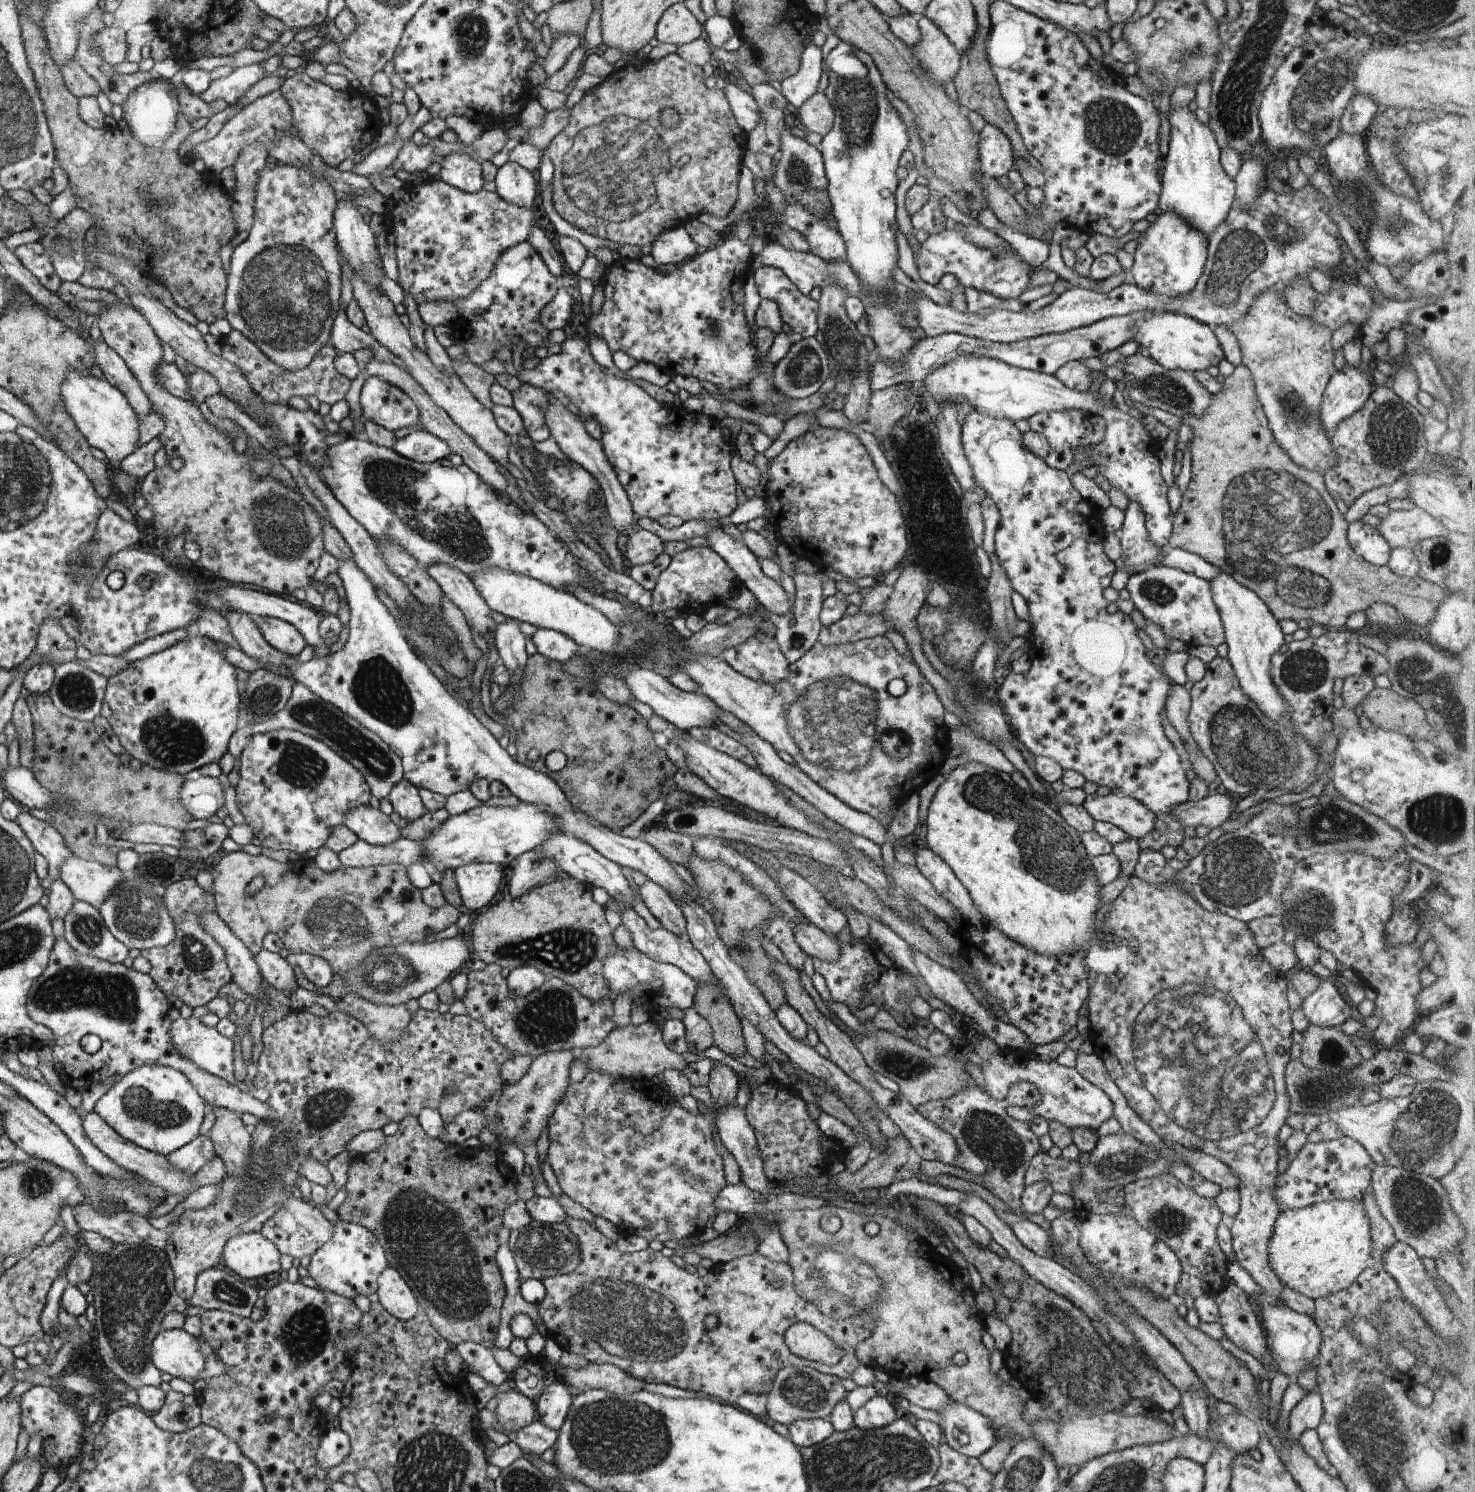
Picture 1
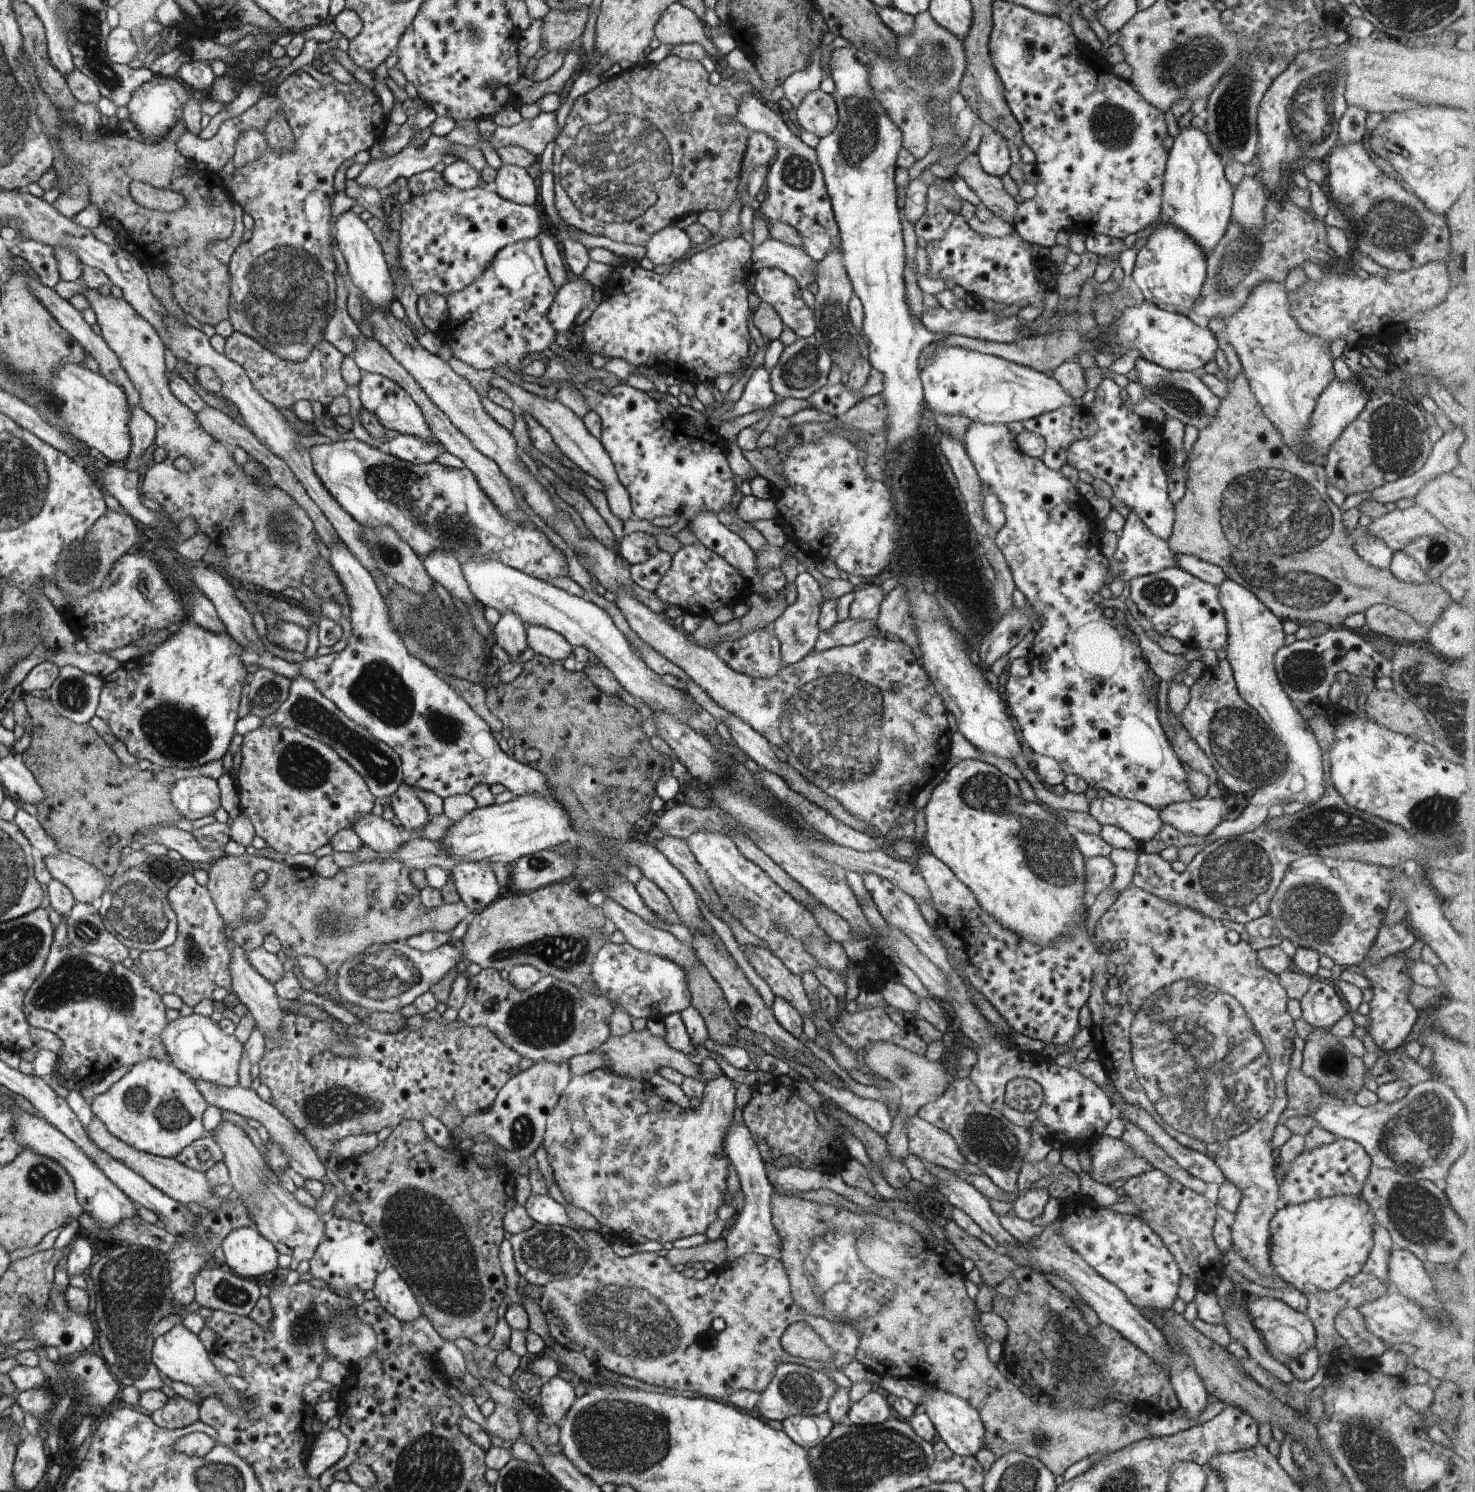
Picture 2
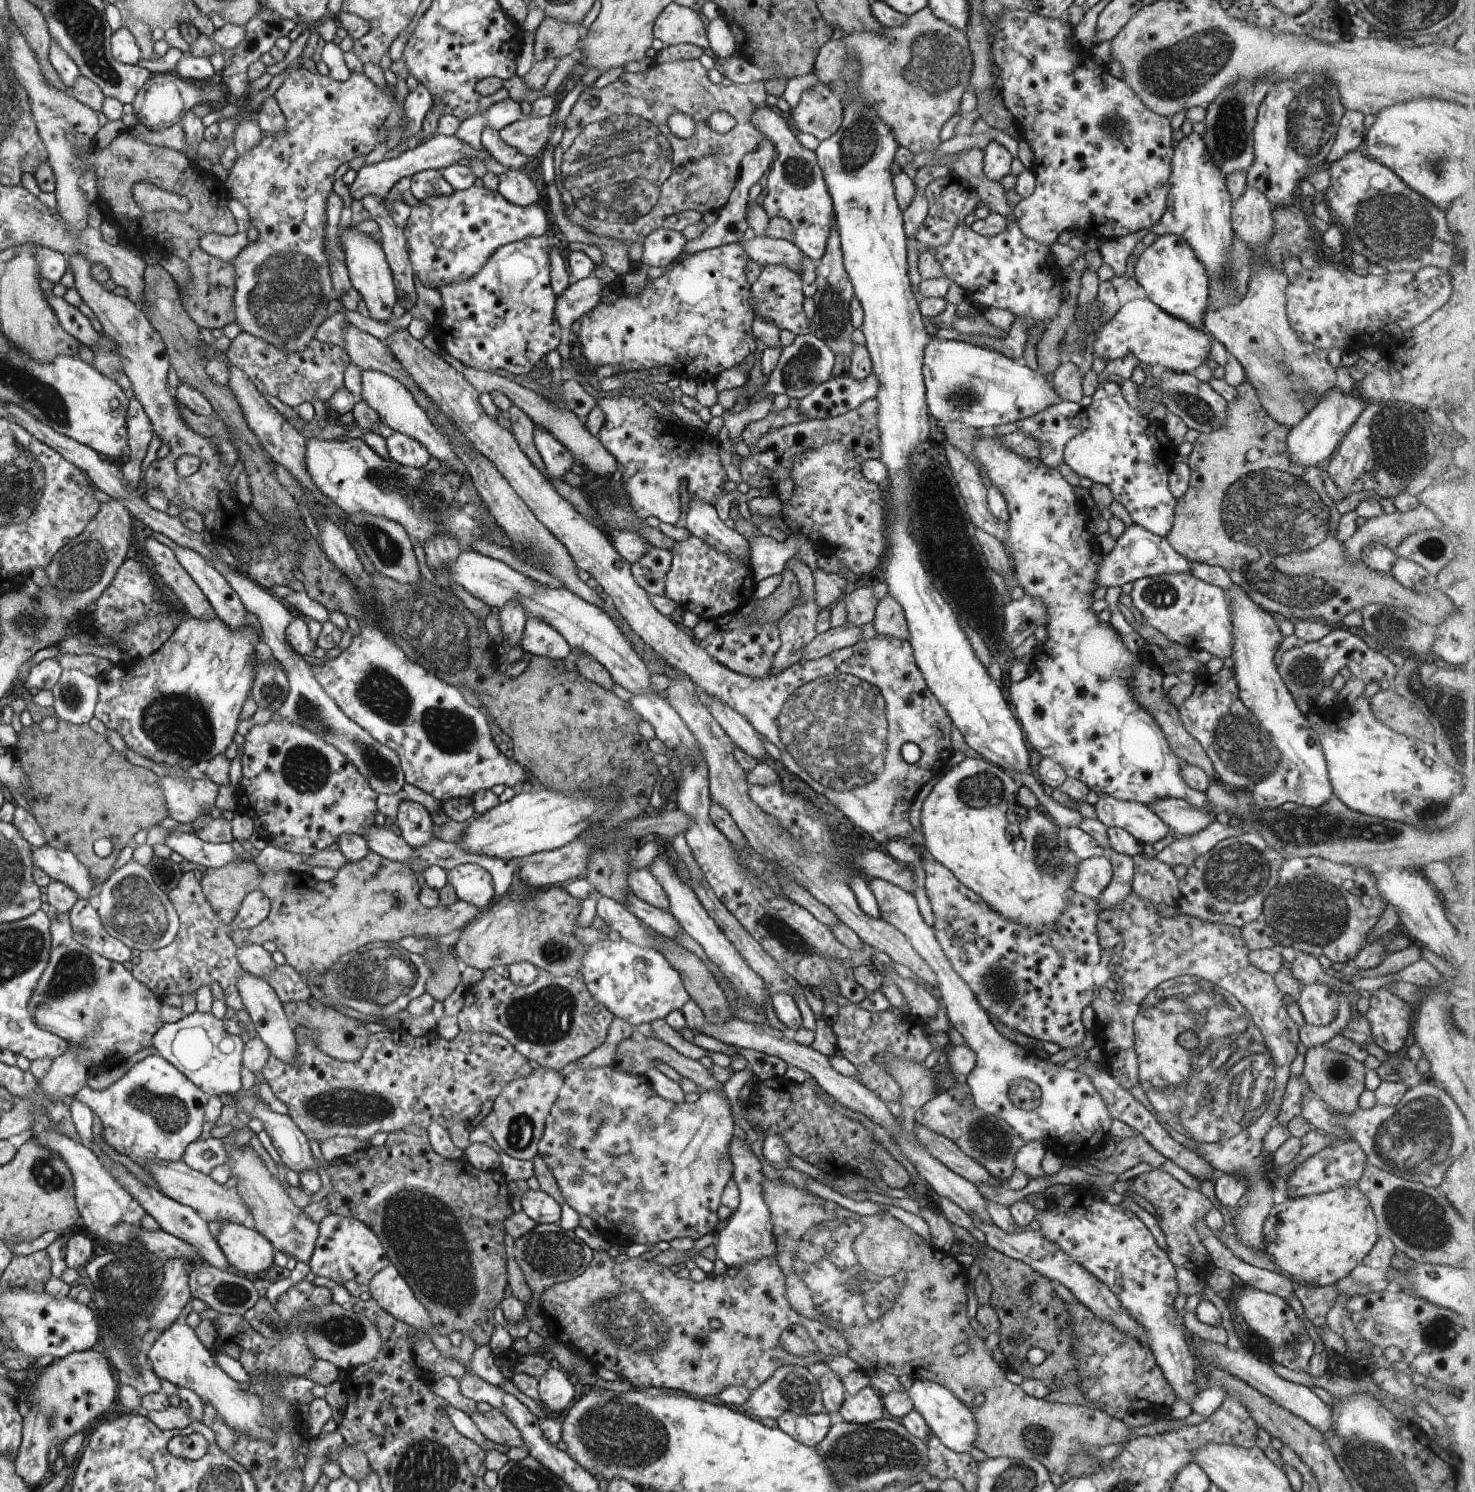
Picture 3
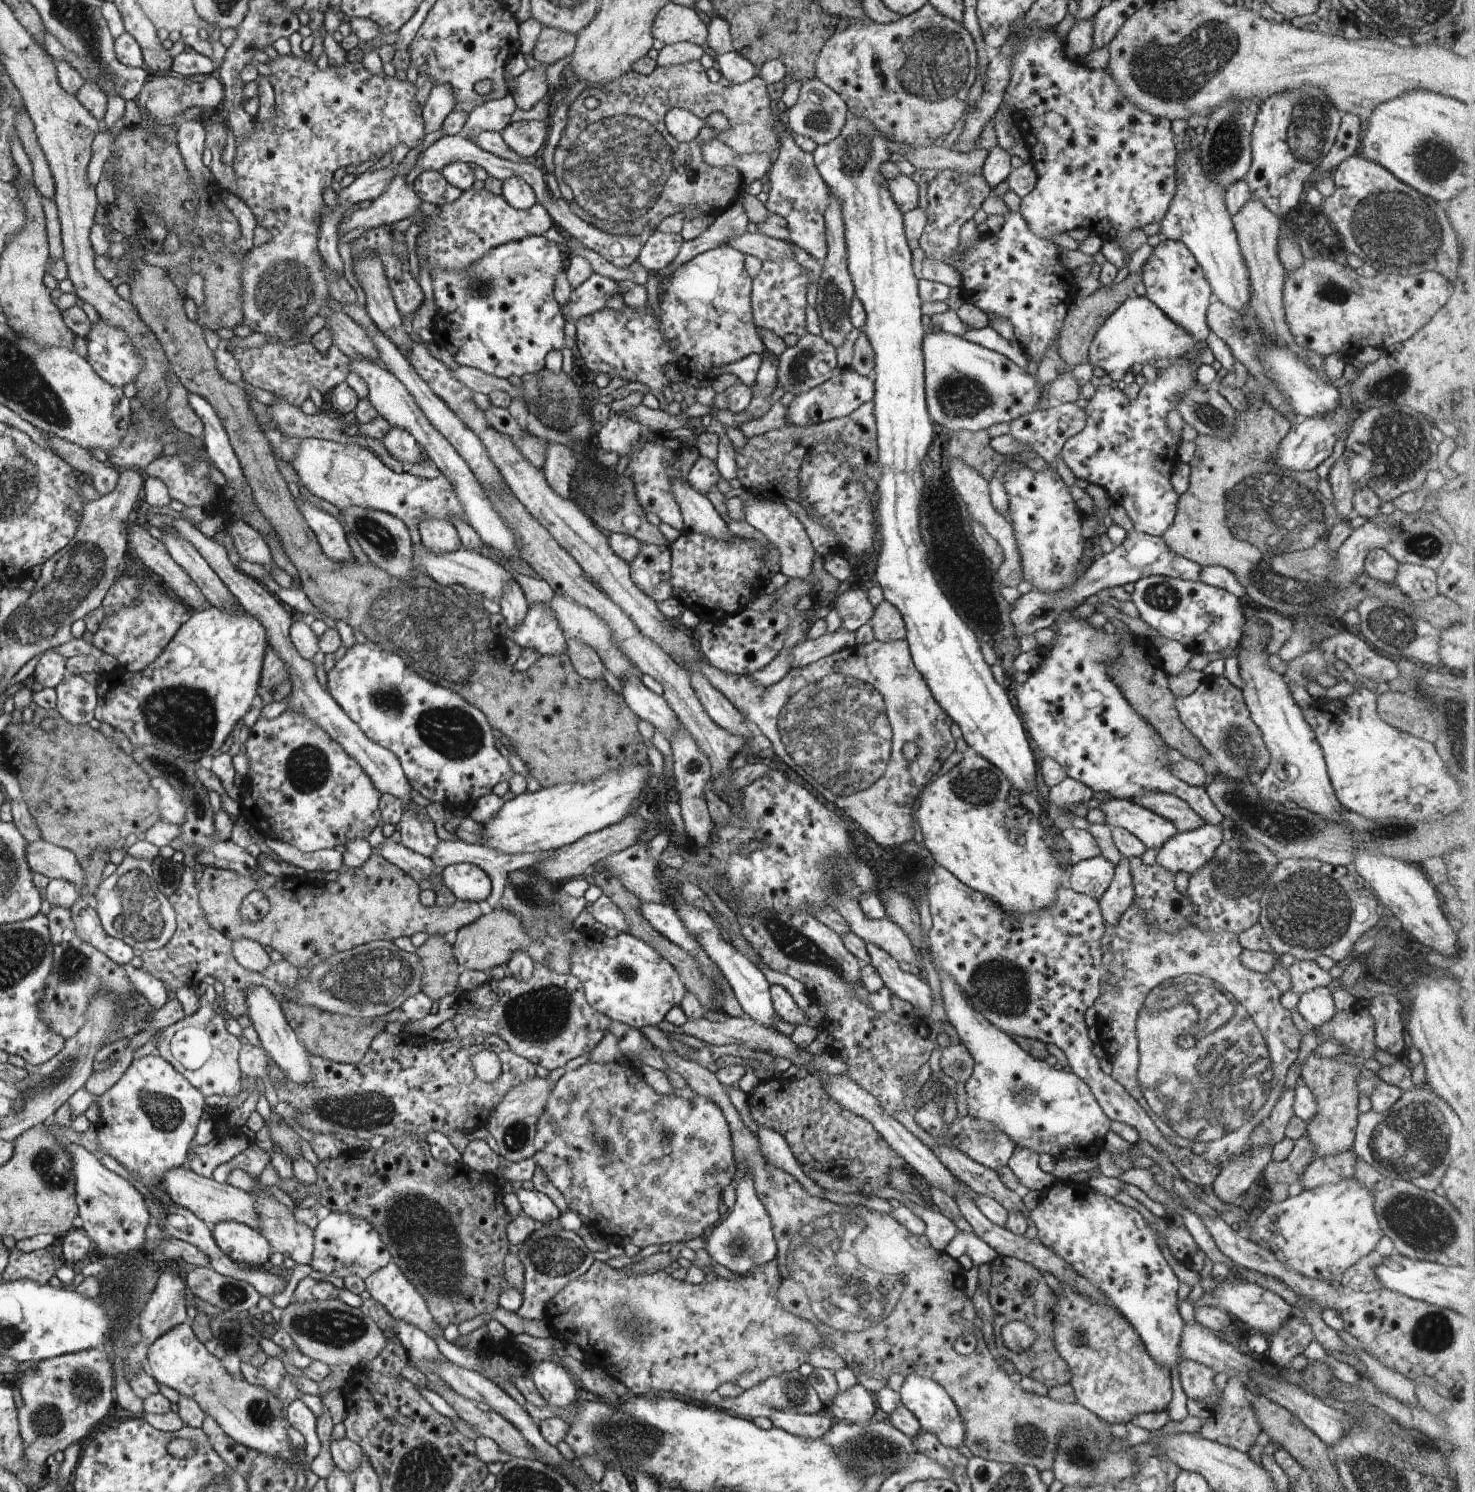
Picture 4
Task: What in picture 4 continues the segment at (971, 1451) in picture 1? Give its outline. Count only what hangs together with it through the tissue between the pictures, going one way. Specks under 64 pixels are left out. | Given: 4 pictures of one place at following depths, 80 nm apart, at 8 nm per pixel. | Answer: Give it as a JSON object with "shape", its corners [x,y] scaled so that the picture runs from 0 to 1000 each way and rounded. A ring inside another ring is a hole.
{"shape":[[[618,920],[614,923],[609,934],[612,942],[620,948],[626,959],[633,961],[639,968],[643,971],[648,971],[654,969],[655,958],[654,958],[654,952],[652,952],[649,944],[648,944],[648,941],[645,940],[643,933],[637,928],[635,928],[627,921]]]}

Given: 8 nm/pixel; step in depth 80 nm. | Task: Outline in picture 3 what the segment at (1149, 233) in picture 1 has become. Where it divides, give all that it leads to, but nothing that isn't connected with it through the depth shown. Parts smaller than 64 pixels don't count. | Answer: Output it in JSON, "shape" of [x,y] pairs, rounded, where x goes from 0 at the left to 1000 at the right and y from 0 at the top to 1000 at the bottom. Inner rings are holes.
{"shape":[[[797,157],[786,158],[782,163],[776,168],[769,178],[770,188],[774,192],[775,196],[784,205],[795,212],[803,214],[807,218],[816,221],[815,212],[818,210],[818,202],[820,199],[820,185],[814,174],[810,171],[808,166],[803,162],[801,159]]]}

